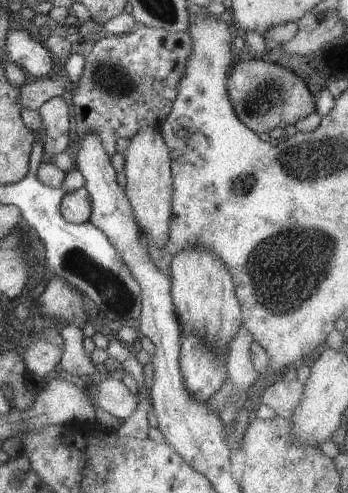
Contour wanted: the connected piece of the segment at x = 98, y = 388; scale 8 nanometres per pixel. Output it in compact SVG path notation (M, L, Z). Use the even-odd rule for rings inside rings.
M108 377L101 380L99 384L86 386L84 391L94 409L101 408L121 421L137 406L137 394L131 394L116 378Z

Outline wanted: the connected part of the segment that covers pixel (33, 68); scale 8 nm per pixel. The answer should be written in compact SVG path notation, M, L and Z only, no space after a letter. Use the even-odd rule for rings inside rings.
M7 28L3 50L9 62L13 62L35 78L51 74L52 62L50 52L40 43L40 37L29 35L26 29Z

